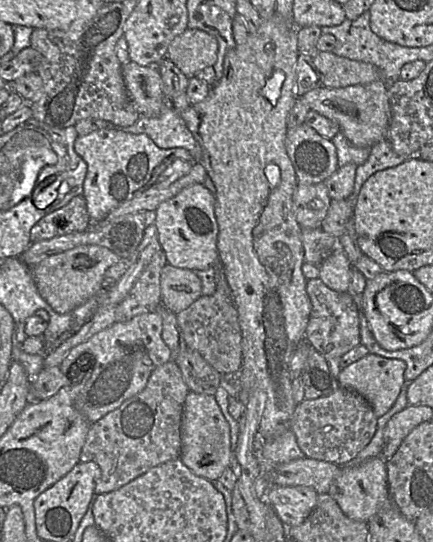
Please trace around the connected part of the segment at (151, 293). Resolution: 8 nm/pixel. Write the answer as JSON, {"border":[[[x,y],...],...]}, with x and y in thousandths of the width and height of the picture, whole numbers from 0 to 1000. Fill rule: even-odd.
{"border":[[[365,461],[293,548],[273,561],[270,594],[289,594],[353,574],[365,576],[365,565],[372,561],[370,509],[386,487],[381,465]]]}

